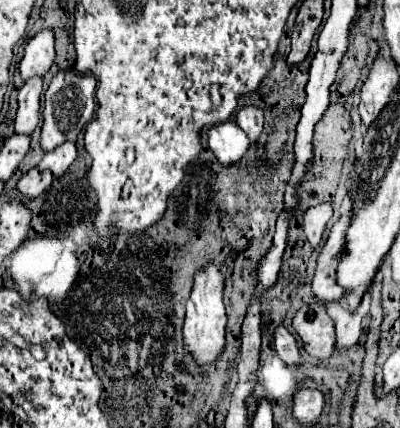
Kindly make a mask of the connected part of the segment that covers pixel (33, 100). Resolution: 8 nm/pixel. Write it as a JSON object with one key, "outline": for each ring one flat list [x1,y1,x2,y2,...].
{"outline":[[30,79,18,91,18,115,16,115,16,133,30,137,40,119,40,93,42,79]]}

